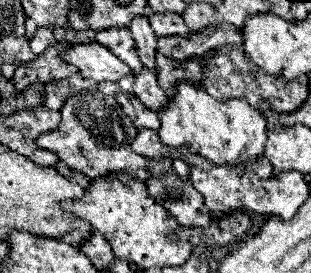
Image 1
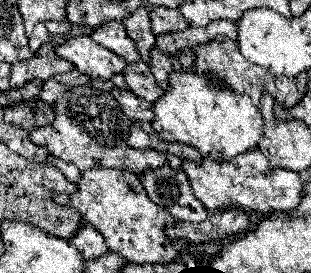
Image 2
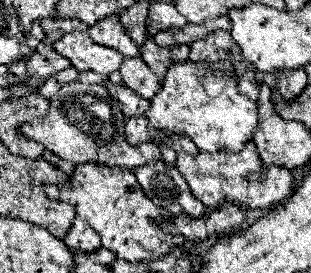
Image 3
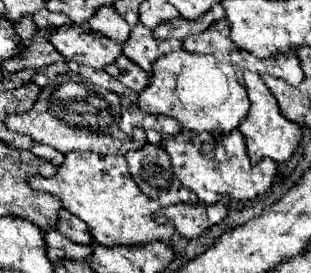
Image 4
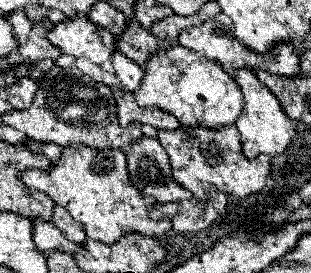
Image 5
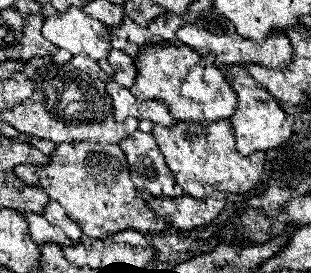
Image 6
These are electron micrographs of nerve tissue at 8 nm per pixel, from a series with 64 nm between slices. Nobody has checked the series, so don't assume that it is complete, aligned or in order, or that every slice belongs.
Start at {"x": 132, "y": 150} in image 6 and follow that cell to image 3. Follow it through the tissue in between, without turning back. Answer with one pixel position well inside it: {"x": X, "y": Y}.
{"x": 169, "y": 190}

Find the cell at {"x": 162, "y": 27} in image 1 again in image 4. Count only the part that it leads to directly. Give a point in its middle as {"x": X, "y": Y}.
{"x": 156, "y": 10}

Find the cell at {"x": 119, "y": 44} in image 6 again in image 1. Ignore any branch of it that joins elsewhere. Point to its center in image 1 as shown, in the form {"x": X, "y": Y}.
{"x": 170, "y": 73}

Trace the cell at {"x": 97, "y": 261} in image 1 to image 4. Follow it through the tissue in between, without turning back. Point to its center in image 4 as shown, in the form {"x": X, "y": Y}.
{"x": 77, "y": 231}

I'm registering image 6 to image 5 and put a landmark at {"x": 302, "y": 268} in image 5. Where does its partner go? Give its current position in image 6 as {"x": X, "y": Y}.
{"x": 302, "y": 268}

